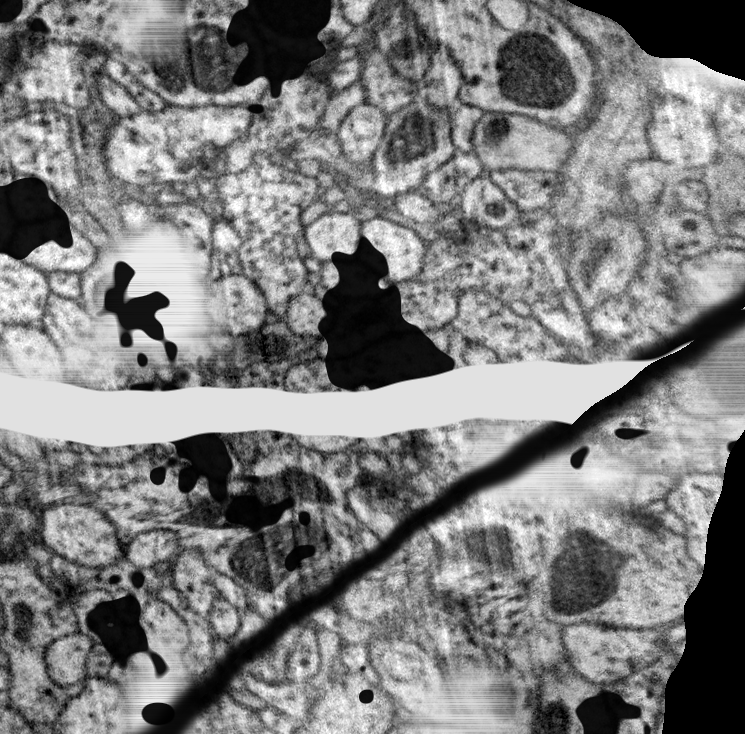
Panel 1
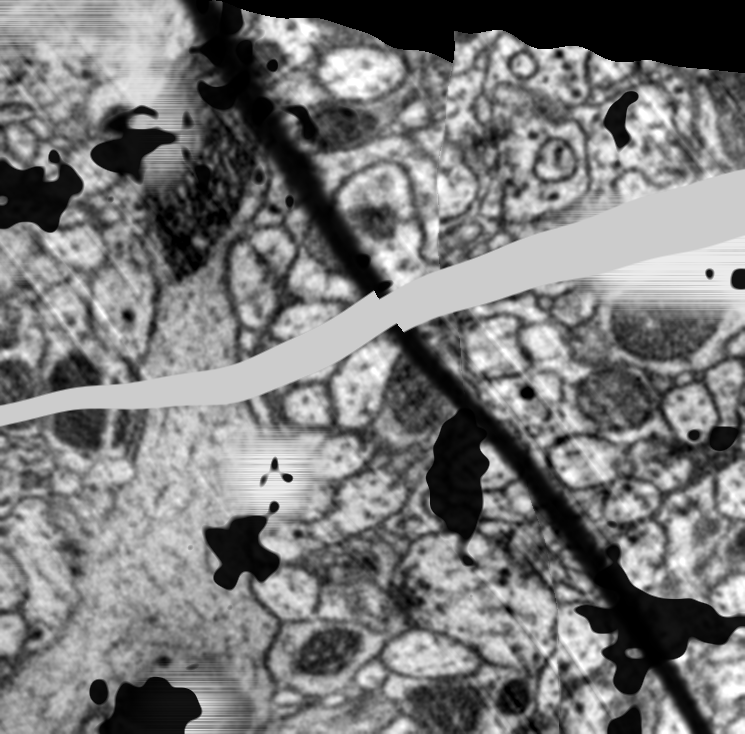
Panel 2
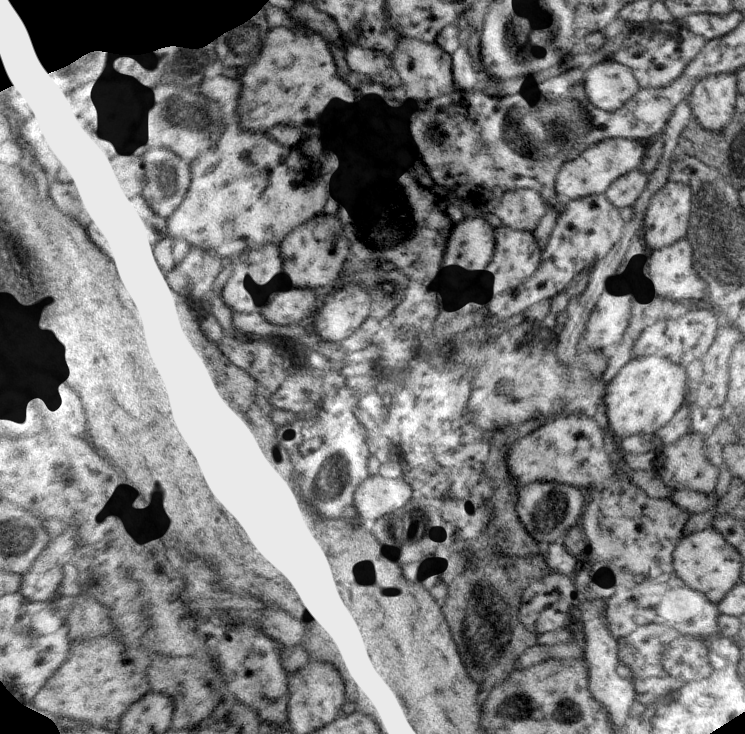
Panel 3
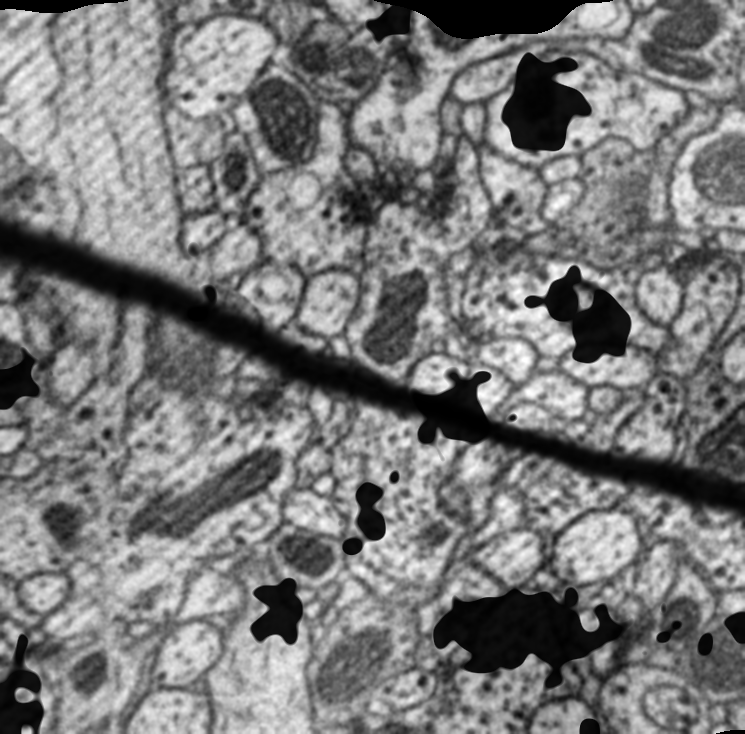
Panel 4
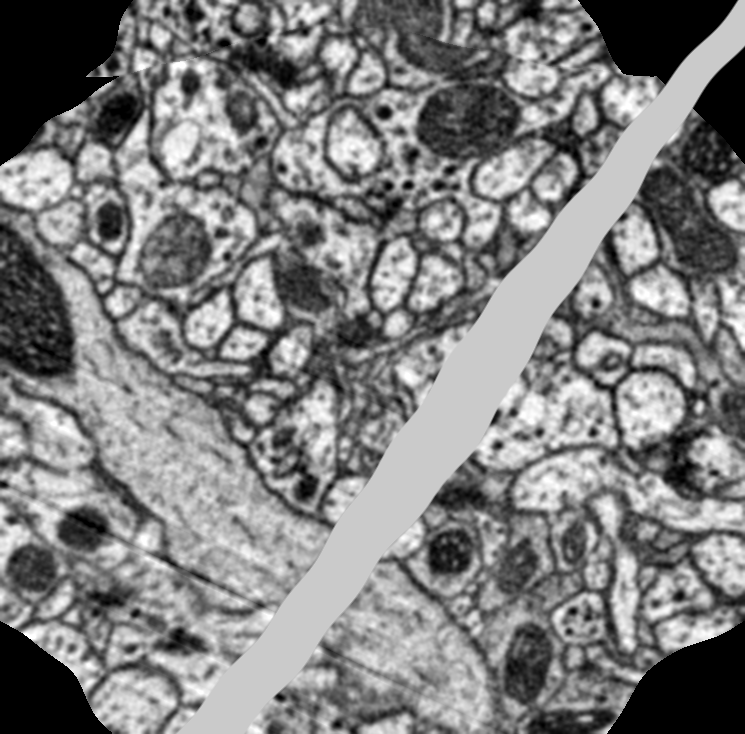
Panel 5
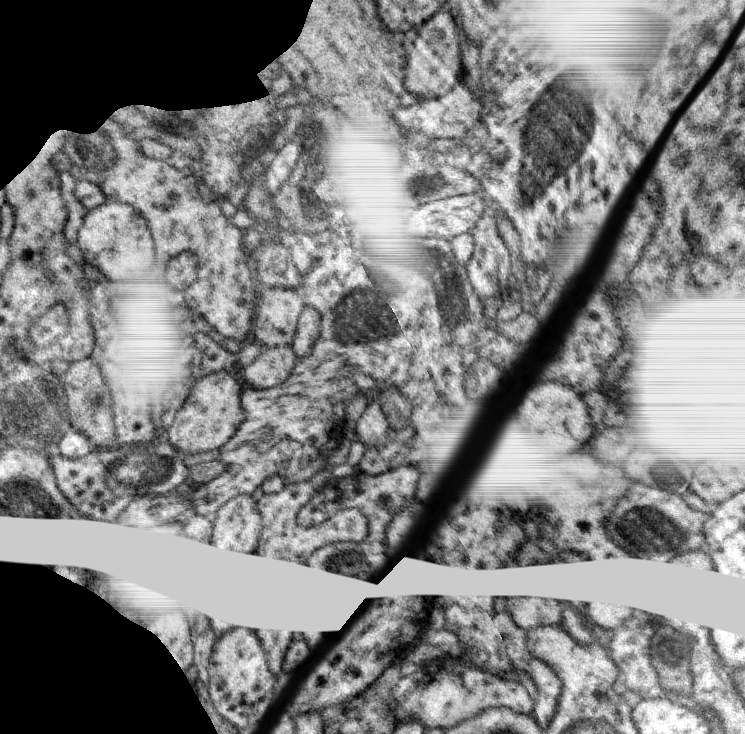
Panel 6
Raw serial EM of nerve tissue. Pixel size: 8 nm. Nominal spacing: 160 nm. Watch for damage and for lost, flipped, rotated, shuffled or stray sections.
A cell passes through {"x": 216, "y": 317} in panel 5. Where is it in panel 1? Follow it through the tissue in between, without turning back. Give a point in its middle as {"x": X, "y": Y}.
{"x": 392, "y": 252}

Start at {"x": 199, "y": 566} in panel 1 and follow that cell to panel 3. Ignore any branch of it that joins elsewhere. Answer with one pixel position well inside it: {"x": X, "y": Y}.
{"x": 548, "y": 511}

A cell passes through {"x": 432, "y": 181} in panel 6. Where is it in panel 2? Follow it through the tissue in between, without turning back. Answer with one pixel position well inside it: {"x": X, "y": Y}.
{"x": 317, "y": 659}

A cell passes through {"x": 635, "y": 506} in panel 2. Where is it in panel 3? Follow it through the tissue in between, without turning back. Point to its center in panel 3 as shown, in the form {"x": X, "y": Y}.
{"x": 623, "y": 193}

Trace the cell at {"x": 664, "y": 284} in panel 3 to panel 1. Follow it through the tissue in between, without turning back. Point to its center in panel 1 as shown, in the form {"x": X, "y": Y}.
{"x": 34, "y": 357}

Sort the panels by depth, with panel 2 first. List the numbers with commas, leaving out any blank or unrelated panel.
2, 5, 3, 4, 6, 1

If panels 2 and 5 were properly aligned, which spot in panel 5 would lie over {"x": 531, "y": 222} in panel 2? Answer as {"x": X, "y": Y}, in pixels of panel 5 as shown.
{"x": 316, "y": 73}

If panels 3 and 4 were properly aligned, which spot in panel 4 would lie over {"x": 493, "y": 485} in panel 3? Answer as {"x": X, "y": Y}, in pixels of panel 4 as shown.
{"x": 422, "y": 564}

